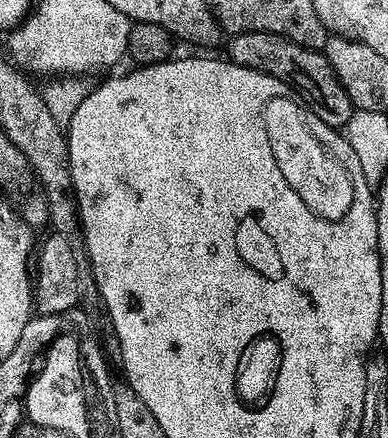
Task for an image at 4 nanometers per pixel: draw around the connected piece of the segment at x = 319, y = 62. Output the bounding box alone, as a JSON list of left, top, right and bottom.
[229,32,355,128]

